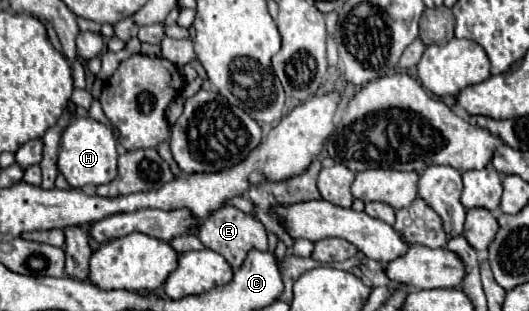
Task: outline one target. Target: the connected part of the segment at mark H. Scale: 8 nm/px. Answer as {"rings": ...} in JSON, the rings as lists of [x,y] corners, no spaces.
{"rings":[[[90,116],[86,118],[74,118],[62,132],[60,138],[60,152],[58,152],[58,170],[70,184],[70,188],[82,188],[88,184],[100,186],[108,184],[110,180],[116,178],[116,162],[118,162],[118,152],[116,152],[116,138],[112,130]]]}

